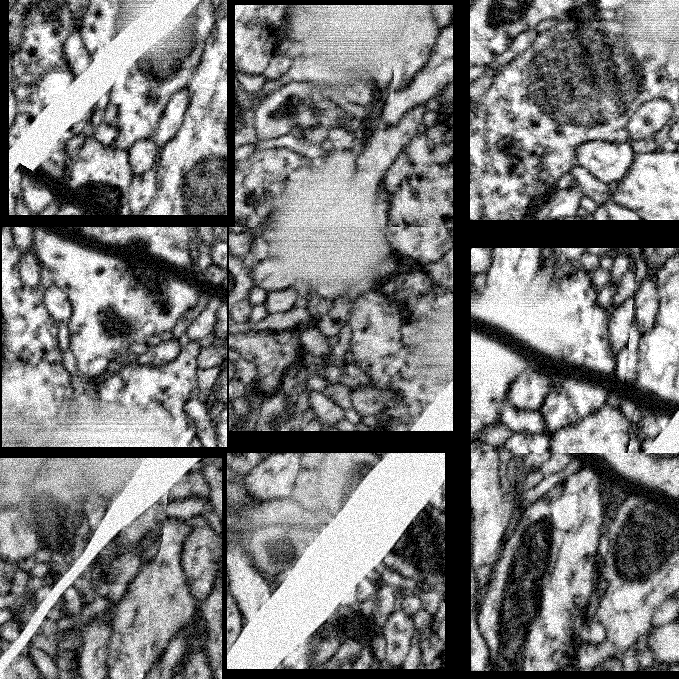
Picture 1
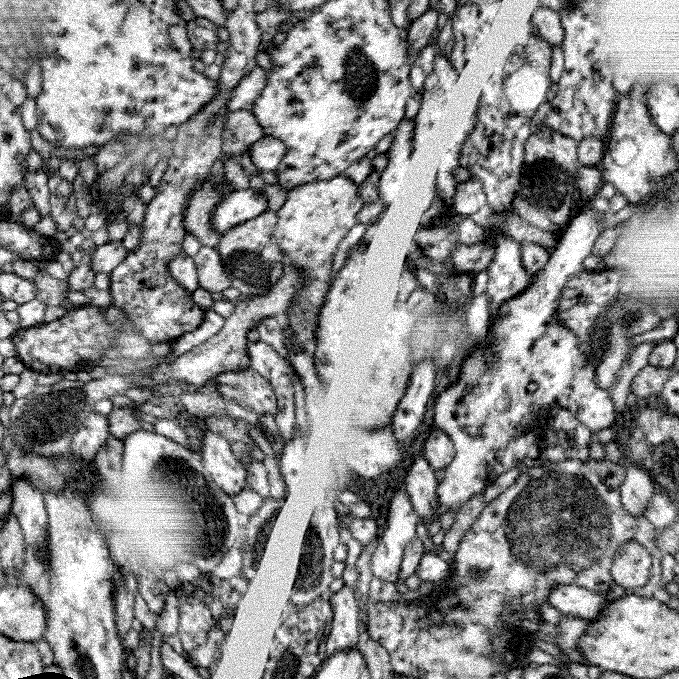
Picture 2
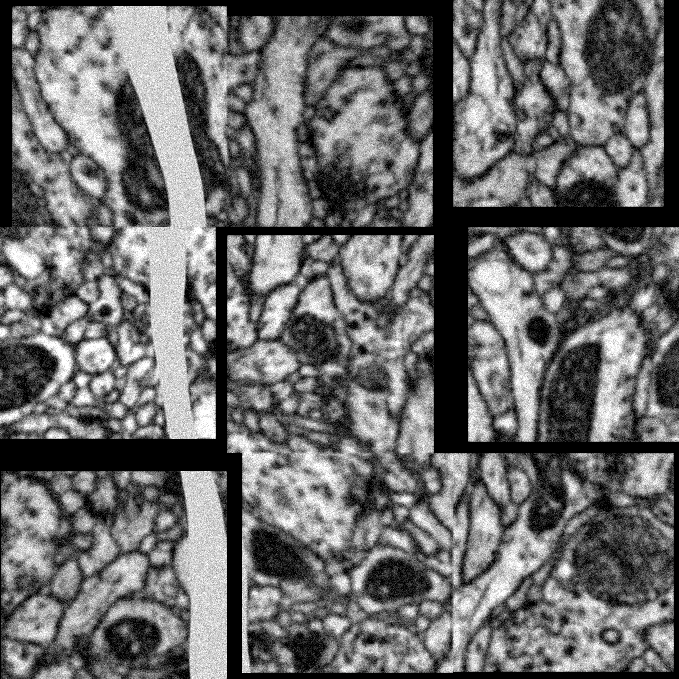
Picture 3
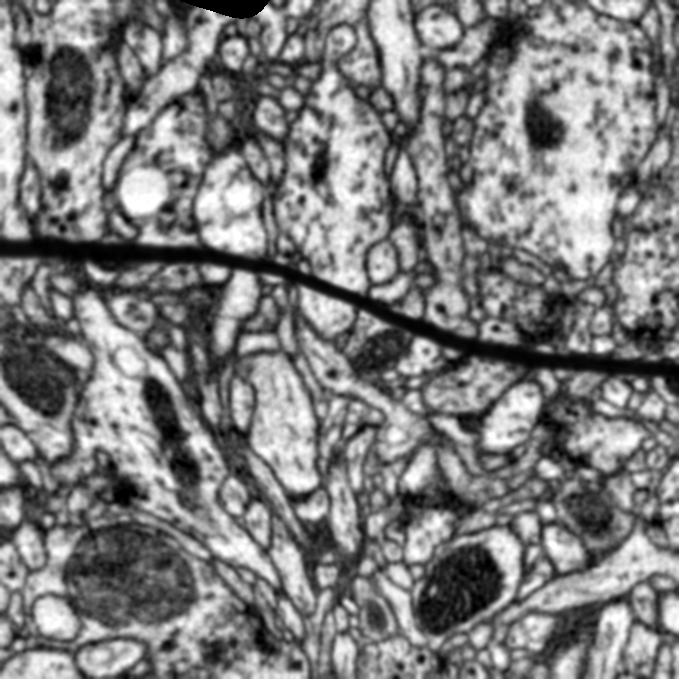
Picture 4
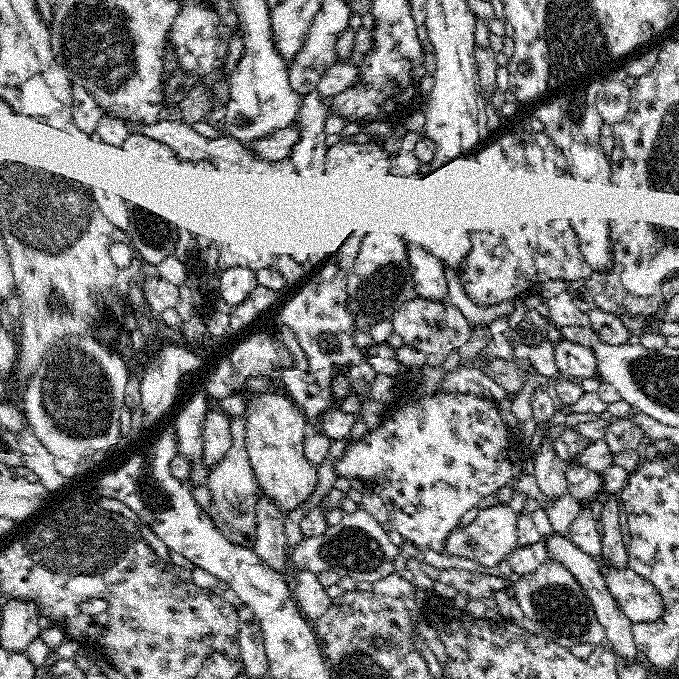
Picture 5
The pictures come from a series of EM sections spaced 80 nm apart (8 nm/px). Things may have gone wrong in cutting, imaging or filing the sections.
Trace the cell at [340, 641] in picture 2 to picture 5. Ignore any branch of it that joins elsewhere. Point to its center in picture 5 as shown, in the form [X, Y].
[309, 593]

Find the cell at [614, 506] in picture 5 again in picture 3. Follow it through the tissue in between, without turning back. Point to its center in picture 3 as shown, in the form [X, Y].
[67, 581]

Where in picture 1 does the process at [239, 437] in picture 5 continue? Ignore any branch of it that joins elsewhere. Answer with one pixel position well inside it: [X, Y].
[407, 57]

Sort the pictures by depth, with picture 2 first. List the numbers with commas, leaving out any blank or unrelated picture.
2, 4, 1, 3, 5

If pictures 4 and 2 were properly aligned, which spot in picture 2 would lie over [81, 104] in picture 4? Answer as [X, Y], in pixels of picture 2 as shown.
[593, 8]

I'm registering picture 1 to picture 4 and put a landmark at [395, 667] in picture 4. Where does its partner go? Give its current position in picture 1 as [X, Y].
[273, 183]

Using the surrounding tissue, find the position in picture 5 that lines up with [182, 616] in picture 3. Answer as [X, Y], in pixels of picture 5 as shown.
[511, 584]

